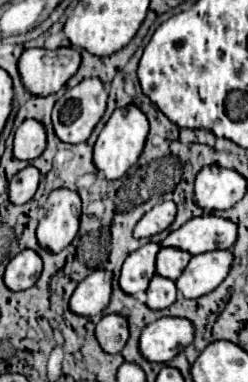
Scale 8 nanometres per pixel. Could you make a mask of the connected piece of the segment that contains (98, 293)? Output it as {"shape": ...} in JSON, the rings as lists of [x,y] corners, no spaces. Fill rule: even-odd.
{"shape":[[[94,270],[76,286],[68,302],[70,312],[88,318],[98,316],[108,306],[110,292],[112,292],[112,272]]]}

